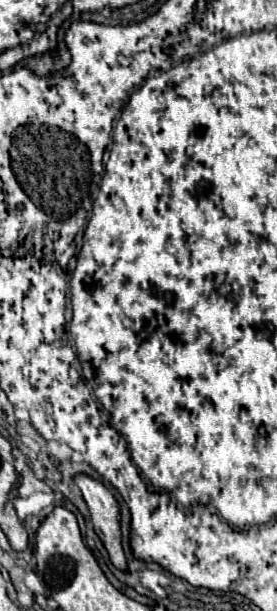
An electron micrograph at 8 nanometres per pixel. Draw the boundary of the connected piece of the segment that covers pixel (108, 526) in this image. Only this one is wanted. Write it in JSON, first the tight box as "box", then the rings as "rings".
{"box":[73,473,127,569],"rings":[[[77,473],[73,477],[73,483],[79,487],[89,513],[91,513],[91,523],[99,539],[103,541],[111,563],[117,569],[125,569],[127,561],[123,555],[121,547],[121,531],[119,531],[119,507],[113,495],[103,487],[103,483],[91,479],[89,475]]]}

